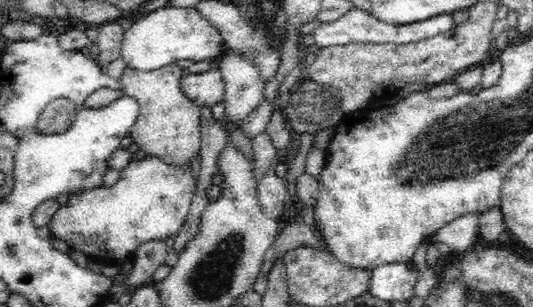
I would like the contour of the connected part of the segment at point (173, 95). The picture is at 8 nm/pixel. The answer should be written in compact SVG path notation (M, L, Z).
M177 64L163 66L153 72L125 68L121 82L123 94L135 98L139 102L139 118L129 130L129 138L137 144L147 156L157 156L167 164L191 164L191 160L201 154L201 106L197 106L189 96L185 96L181 88L183 70Z

